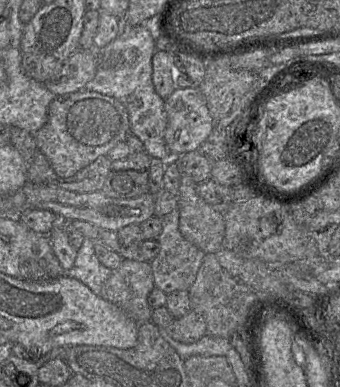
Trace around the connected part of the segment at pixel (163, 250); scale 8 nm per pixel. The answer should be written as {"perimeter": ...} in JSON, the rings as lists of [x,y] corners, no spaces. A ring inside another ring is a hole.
{"perimeter":[[[173,209],[170,213],[161,217],[162,231],[157,241],[159,243],[158,254],[150,261],[154,287],[169,294],[177,290],[188,290],[195,281],[198,269],[204,258],[204,253],[198,247],[187,241],[179,231],[179,210]]]}

